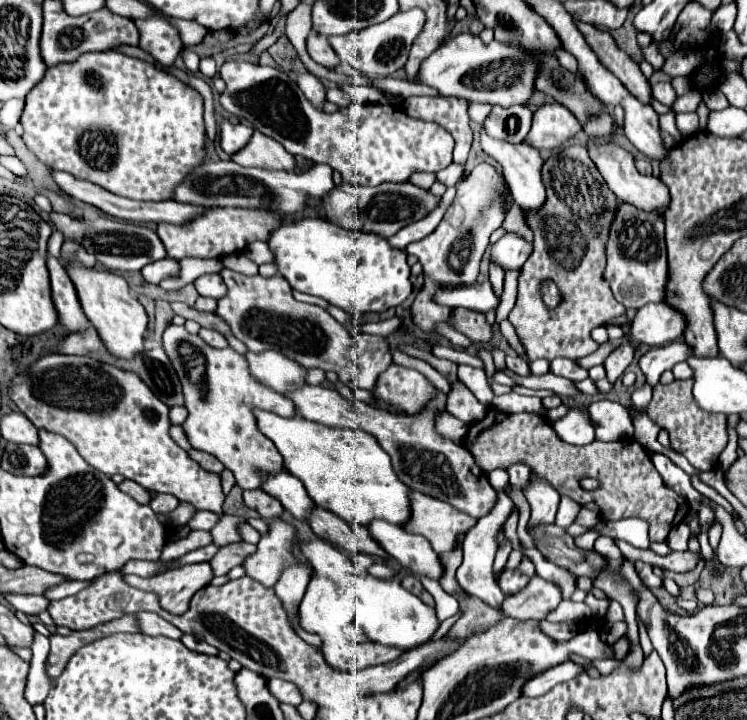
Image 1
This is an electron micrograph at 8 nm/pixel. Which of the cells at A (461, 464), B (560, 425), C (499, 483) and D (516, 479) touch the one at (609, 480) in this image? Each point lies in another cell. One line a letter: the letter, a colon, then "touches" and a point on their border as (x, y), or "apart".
A: touches (473, 458)
B: touches (566, 441)
C: touches (496, 469)
D: touches (521, 463)

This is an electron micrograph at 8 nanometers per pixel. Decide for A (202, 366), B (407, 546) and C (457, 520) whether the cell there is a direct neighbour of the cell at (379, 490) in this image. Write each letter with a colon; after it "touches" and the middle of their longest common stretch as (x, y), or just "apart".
A: touches (266, 435)
B: touches (386, 521)
C: touches (411, 508)

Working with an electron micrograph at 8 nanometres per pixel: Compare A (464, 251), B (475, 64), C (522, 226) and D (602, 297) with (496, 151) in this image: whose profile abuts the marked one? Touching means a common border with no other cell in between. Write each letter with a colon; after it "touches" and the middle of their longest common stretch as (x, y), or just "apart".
A: touches (510, 192)
B: apart
C: touches (520, 206)
D: touches (545, 189)

